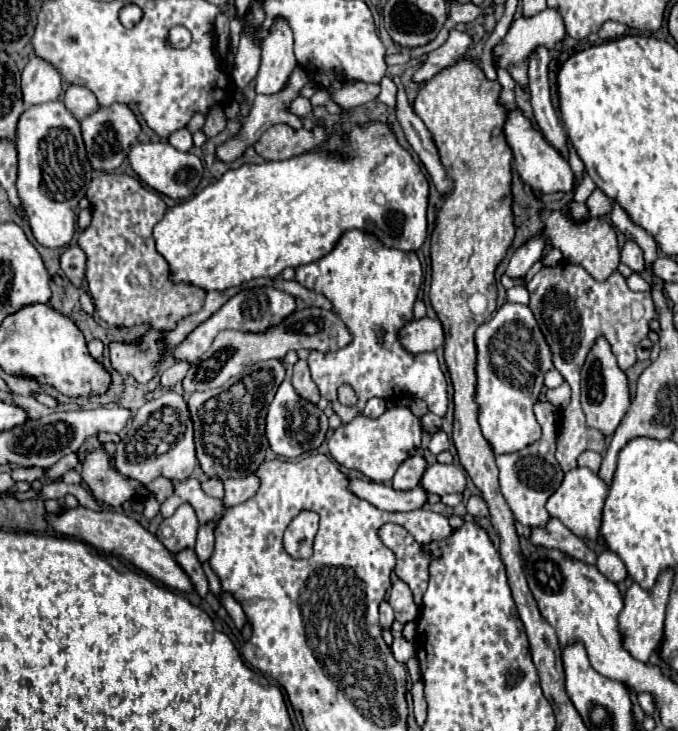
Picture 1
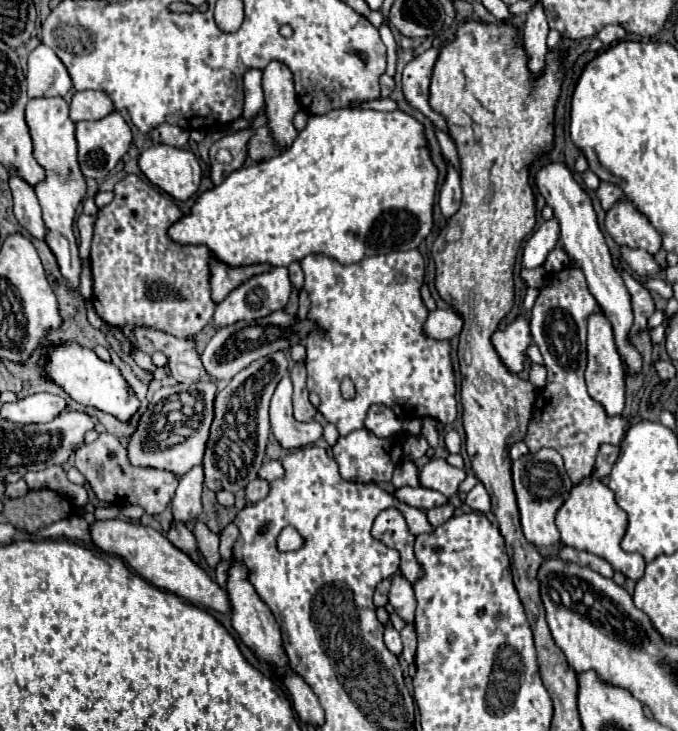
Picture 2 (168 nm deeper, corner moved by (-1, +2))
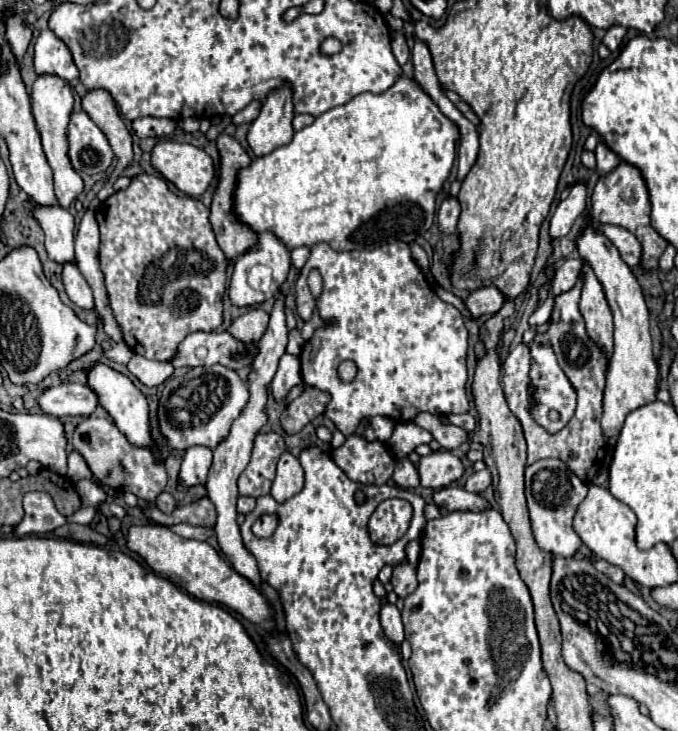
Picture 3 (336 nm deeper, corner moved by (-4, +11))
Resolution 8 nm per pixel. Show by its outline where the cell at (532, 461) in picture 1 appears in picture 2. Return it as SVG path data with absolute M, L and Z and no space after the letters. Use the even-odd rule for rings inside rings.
M550 448L524 454L522 458L512 460L512 480L514 480L514 492L516 492L520 522L526 540L536 546L558 544L560 534L554 524L554 516L556 510L562 506L562 502L568 498L568 492L572 488L572 480L566 474L562 456Z

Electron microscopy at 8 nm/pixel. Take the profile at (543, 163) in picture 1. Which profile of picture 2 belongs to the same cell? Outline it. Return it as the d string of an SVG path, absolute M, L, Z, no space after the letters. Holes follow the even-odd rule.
M564 162L544 164L534 176L534 184L536 184L538 192L542 194L542 198L546 200L546 204L554 210L554 218L560 222L560 242L562 242L562 246L566 246L566 254L570 256L572 264L584 272L592 296L598 300L606 318L610 320L610 324L614 328L614 338L616 338L616 346L618 346L620 356L626 360L630 372L640 372L642 358L628 340L628 330L632 326L630 294L628 294L620 274L612 266L612 256L610 256L608 246L604 242L604 234L598 228L596 212L592 208L590 196L578 186L578 182L572 178L572 174Z

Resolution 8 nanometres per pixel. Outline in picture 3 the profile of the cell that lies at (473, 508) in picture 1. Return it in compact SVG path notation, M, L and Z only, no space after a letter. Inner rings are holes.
M483 469L483 471L473 473L473 475L467 479L465 489L467 489L467 491L473 491L473 493L481 493L481 491L485 491L489 485L491 485L491 473L489 473L487 469Z

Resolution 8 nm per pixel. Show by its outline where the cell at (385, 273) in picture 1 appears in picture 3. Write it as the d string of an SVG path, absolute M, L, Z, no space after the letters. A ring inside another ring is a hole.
M395 241L371 251L335 251L327 243L317 243L311 247L311 257L303 265L297 285L295 285L295 311L303 321L309 321L313 311L319 311L321 319L335 319L337 325L317 329L309 343L303 345L299 355L303 381L311 387L331 393L331 403L325 415L335 423L343 435L353 435L357 423L363 417L387 415L389 419L409 423L417 413L427 411L431 415L451 415L467 413L467 329L463 325L463 315L453 305L441 301L437 293L425 281L421 269L413 261L411 249L403 241ZM317 267L323 277L323 291L313 299L307 275ZM351 359L357 365L357 377L351 383L341 383L337 377L337 365Z

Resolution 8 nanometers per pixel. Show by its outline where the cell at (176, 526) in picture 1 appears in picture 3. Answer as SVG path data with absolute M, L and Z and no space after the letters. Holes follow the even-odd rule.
M193 445L185 451L181 463L181 487L203 485L207 479L207 471L211 467L213 451L203 445Z

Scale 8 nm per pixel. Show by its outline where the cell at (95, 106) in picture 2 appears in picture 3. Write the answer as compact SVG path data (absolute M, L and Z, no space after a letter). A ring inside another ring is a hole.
M103 89L89 91L83 97L83 109L93 119L93 123L105 133L117 160L109 179L97 194L97 198L103 202L114 193L113 183L123 173L125 167L133 161L131 133L127 131L125 123L121 121L119 111L107 91L103 91Z

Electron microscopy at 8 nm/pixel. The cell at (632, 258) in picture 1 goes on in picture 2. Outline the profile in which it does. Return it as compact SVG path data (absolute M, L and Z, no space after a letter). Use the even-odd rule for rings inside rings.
M628 200L618 202L610 212L606 212L606 230L618 244L628 248L642 248L656 254L662 246L660 234Z

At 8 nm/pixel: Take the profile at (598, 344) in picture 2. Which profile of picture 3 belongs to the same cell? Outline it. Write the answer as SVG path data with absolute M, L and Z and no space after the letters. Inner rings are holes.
M583 263L583 289L581 289L581 315L587 323L587 333L597 345L611 357L613 353L613 315L607 305L603 285L595 277L593 269Z

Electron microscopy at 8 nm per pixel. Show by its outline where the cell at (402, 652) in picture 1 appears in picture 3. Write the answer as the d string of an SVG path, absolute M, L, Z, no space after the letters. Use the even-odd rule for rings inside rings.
M385 603L385 605L381 607L379 617L381 617L381 627L383 627L383 631L385 631L387 639L399 645L399 643L405 639L399 609L397 609L395 605L391 605L391 603Z

